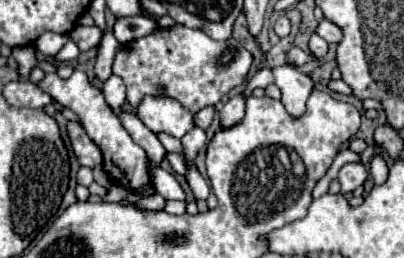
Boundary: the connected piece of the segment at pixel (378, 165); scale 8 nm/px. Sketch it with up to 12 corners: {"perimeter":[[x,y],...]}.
{"perimeter":[[376,155],[370,161],[370,174],[376,186],[388,177],[388,166]]}

